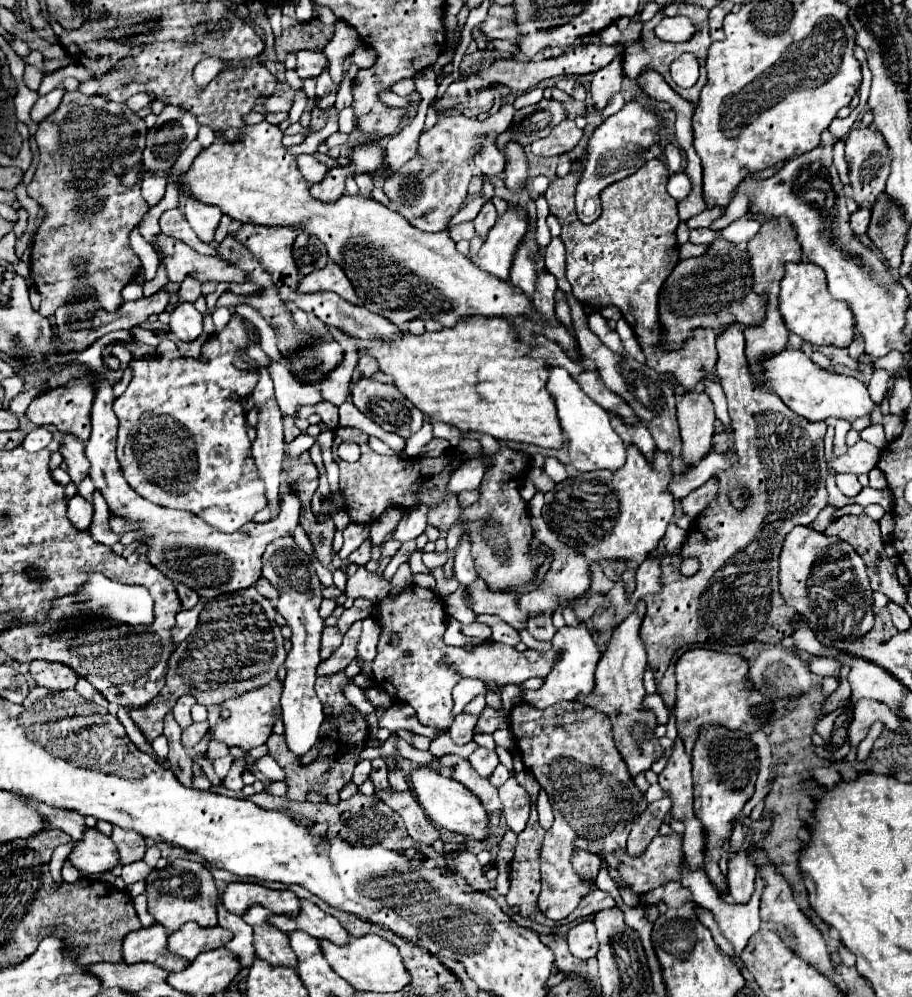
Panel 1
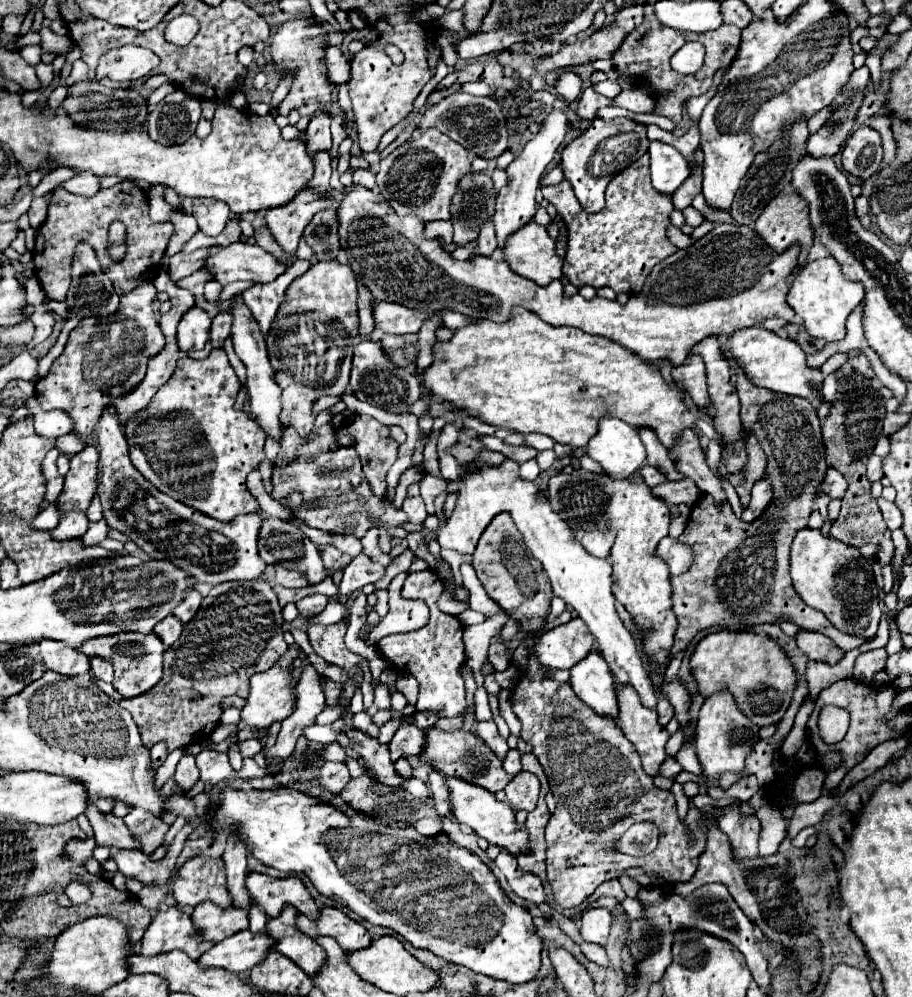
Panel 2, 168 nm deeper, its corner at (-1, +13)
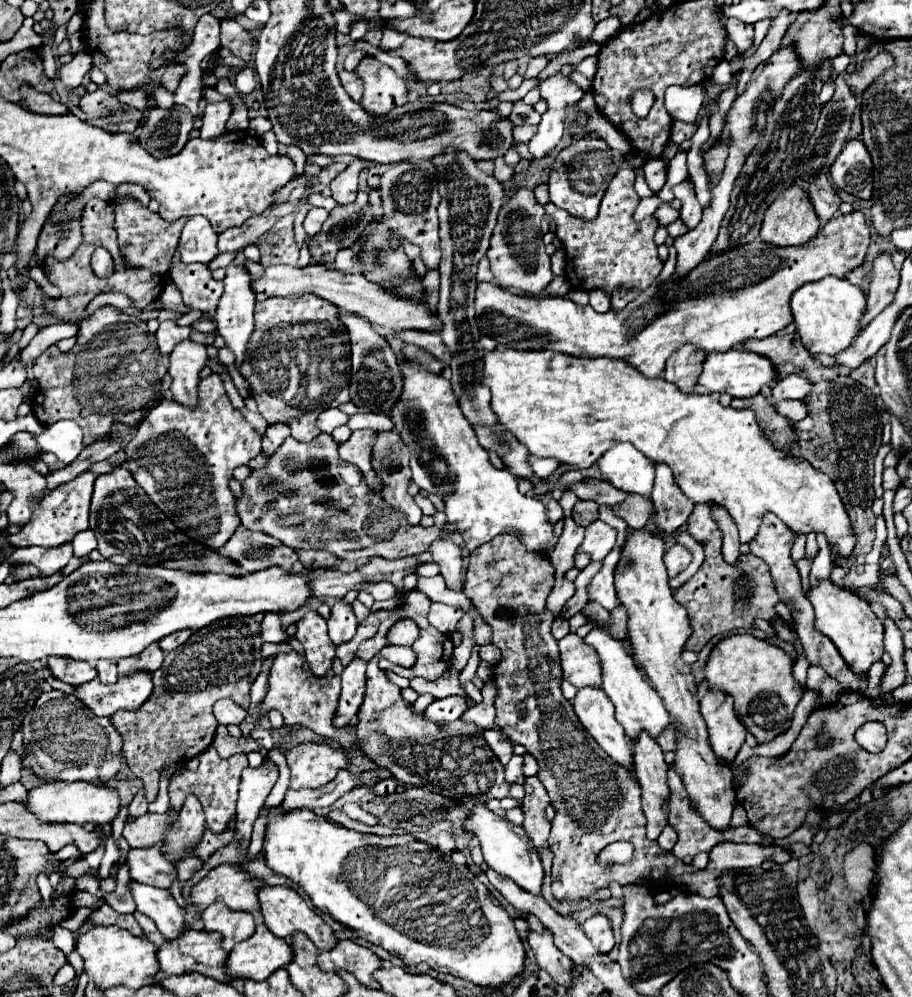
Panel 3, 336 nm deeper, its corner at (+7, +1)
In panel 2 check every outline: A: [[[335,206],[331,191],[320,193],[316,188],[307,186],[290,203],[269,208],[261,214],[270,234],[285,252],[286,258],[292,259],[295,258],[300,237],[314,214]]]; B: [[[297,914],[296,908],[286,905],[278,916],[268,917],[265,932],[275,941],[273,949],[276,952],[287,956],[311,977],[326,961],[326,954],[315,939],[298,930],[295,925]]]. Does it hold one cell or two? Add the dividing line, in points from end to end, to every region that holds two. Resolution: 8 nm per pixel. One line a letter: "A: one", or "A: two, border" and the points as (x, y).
A: one
B: one

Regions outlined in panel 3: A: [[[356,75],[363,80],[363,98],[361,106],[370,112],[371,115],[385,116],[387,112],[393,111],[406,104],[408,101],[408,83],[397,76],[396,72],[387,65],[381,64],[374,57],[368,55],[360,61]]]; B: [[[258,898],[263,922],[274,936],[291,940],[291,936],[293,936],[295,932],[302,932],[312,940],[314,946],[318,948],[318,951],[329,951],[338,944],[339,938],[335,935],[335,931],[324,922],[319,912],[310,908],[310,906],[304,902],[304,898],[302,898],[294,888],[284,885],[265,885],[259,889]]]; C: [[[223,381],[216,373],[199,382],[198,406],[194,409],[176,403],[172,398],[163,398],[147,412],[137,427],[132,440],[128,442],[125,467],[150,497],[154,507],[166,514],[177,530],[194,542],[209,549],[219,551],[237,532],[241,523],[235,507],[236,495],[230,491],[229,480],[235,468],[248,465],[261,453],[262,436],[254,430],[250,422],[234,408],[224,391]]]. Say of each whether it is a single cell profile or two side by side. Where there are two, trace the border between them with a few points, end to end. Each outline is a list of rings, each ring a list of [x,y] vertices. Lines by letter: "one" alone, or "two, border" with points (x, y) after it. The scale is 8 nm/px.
A: one
B: one
C: one

